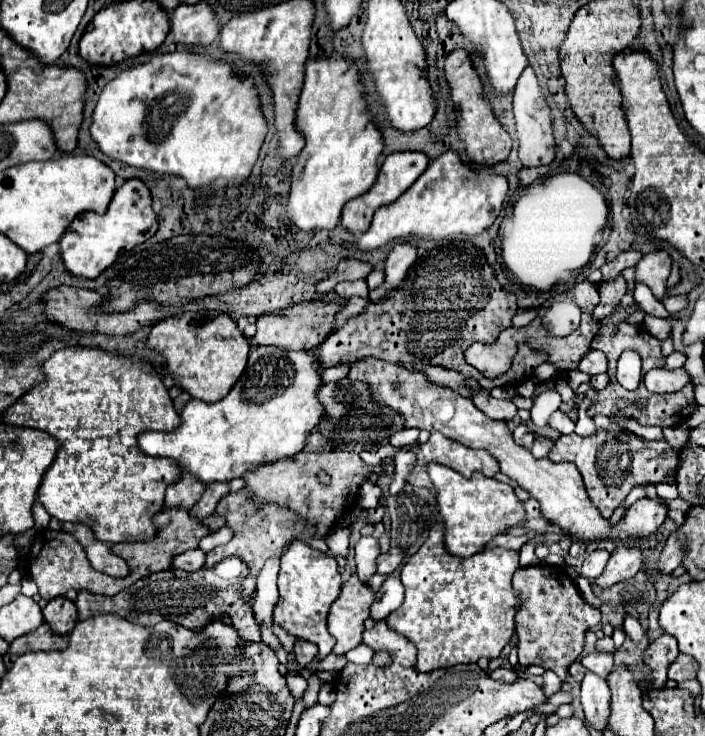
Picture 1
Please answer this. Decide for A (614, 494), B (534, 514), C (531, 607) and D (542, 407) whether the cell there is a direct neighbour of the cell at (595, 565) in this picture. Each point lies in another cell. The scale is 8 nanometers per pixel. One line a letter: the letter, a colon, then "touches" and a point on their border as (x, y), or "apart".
A: apart
B: apart
C: touches (569, 575)
D: apart

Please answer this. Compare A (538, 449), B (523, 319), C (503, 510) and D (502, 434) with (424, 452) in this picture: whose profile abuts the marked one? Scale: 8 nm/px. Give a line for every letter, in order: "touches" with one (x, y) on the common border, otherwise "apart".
A: apart
B: apart
C: touches (455, 471)
D: touches (469, 447)

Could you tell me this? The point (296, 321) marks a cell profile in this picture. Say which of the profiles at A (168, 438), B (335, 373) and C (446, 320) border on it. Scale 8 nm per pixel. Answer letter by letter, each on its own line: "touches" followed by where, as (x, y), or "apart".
A: touches (283, 347)
B: apart
C: touches (324, 341)

